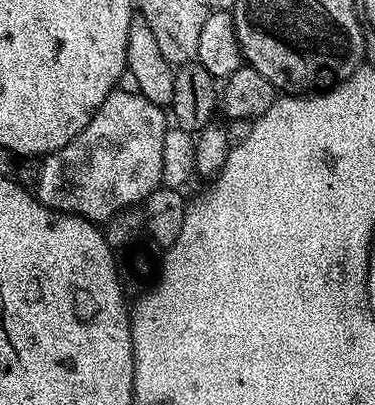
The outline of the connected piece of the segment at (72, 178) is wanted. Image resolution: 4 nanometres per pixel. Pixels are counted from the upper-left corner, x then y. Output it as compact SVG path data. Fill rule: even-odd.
M118 90L110 92L107 99L104 100L93 112L92 116L89 117L85 129L83 129L71 143L67 146L63 146L60 152L52 152L49 156L42 159L42 173L39 175L39 180L35 185L35 195L37 199L42 200L49 208L73 212L76 216L84 216L86 220L92 220L94 222L105 222L121 208L140 205L156 188L162 187L163 138L167 131L165 116L167 120L167 112L162 105L151 102L147 98L143 98L141 93L127 94Z

